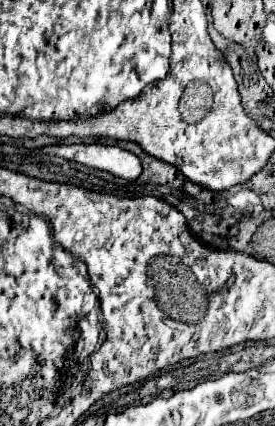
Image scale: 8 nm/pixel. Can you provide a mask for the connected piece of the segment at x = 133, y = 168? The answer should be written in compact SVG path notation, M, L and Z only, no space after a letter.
M59 144L57 156L69 158L71 162L83 164L87 168L109 172L115 178L123 178L129 182L141 174L139 158L121 148L107 148L101 144L95 144L95 146L85 146L85 144L63 146L63 144Z

